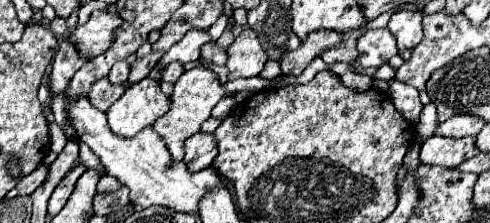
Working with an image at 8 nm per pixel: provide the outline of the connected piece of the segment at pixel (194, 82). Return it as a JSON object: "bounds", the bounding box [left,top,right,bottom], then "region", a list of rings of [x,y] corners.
{"bounds":[153,68,227,162],"region":[[[191,68],[191,70],[183,72],[183,76],[173,84],[173,94],[169,96],[171,108],[165,116],[161,116],[153,124],[153,130],[165,140],[175,162],[183,160],[183,142],[199,132],[201,124],[211,116],[211,110],[225,94],[227,92],[219,86],[217,76],[213,76],[213,72],[207,68]]]}

